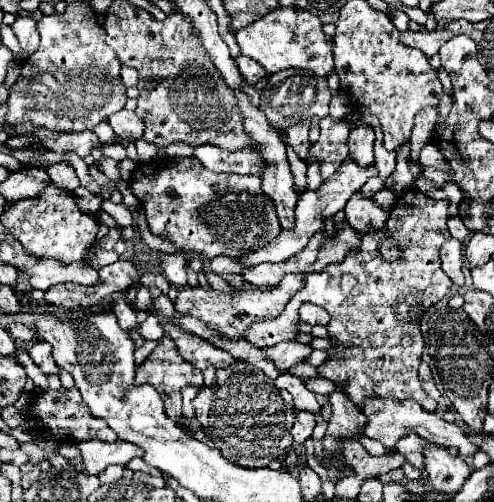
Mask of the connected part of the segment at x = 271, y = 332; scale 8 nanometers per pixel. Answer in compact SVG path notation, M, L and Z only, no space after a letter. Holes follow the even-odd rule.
M406 190L398 196L398 204L390 210L390 218L386 222L388 236L394 240L394 244L400 248L402 258L396 262L388 262L380 254L382 238L378 236L362 236L360 250L354 250L352 254L346 254L346 258L340 264L330 264L322 272L312 272L306 276L306 286L298 291L280 316L268 318L268 320L256 320L248 332L244 332L246 340L252 342L258 348L274 346L282 340L296 340L298 322L300 322L298 310L304 302L314 302L322 306L330 316L328 334L330 340L336 342L336 354L330 354L330 362L320 366L320 374L328 380L346 382L348 396L356 406L372 396L392 398L392 400L404 400L408 396L408 386L420 386L418 382L418 364L424 350L424 338L420 332L420 320L422 314L436 302L440 302L444 296L448 296L452 288L452 280L442 272L438 248L450 238L448 232L448 200L428 200L422 192ZM310 286L316 288L314 296L306 296L311 292Z

